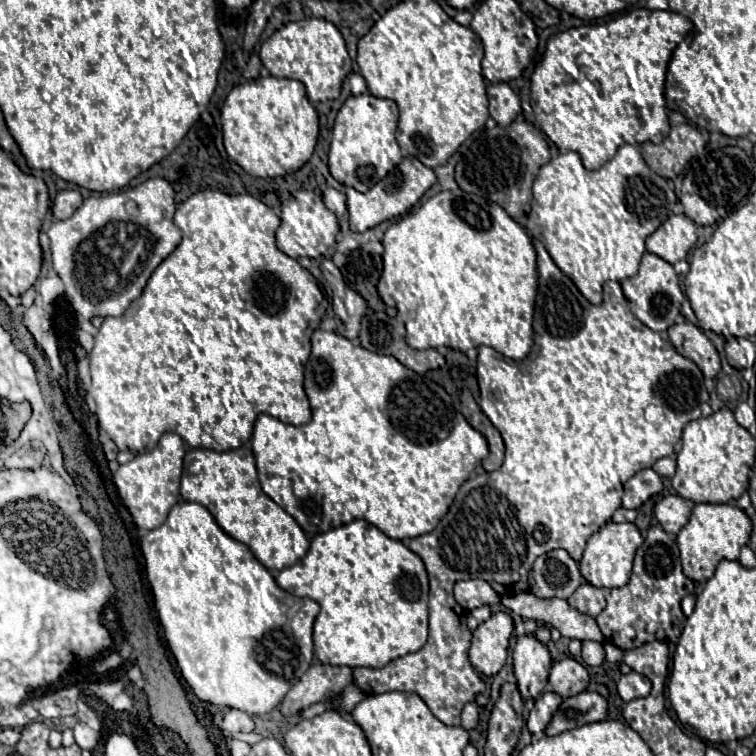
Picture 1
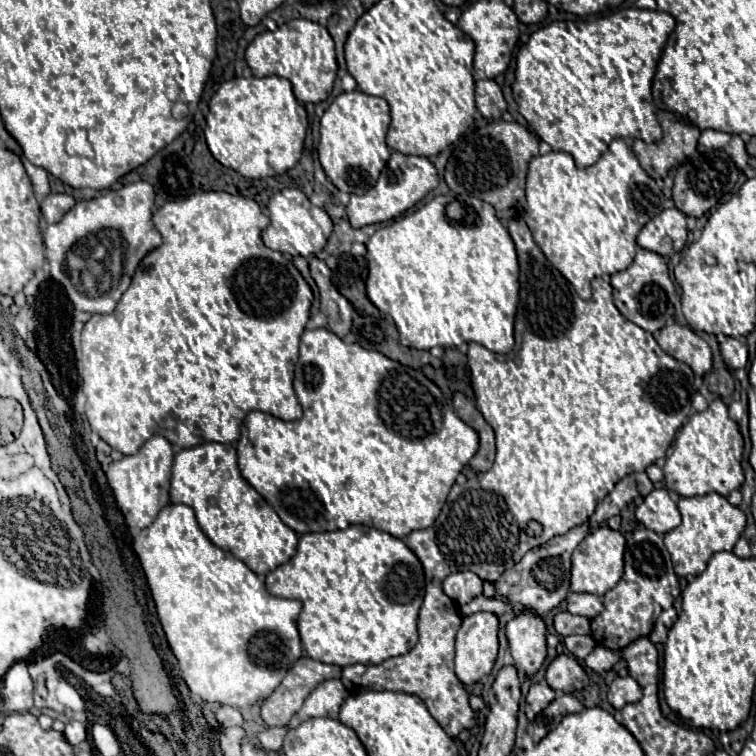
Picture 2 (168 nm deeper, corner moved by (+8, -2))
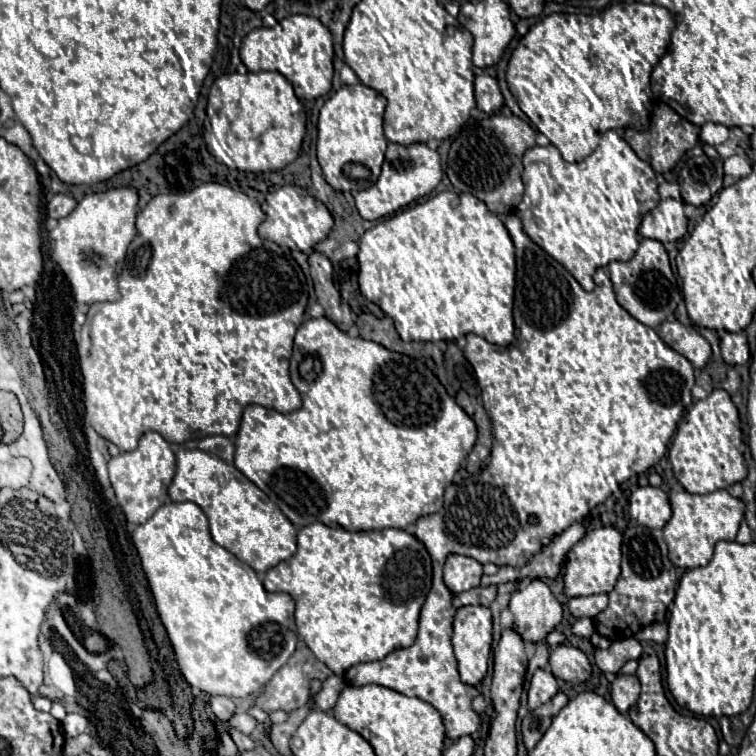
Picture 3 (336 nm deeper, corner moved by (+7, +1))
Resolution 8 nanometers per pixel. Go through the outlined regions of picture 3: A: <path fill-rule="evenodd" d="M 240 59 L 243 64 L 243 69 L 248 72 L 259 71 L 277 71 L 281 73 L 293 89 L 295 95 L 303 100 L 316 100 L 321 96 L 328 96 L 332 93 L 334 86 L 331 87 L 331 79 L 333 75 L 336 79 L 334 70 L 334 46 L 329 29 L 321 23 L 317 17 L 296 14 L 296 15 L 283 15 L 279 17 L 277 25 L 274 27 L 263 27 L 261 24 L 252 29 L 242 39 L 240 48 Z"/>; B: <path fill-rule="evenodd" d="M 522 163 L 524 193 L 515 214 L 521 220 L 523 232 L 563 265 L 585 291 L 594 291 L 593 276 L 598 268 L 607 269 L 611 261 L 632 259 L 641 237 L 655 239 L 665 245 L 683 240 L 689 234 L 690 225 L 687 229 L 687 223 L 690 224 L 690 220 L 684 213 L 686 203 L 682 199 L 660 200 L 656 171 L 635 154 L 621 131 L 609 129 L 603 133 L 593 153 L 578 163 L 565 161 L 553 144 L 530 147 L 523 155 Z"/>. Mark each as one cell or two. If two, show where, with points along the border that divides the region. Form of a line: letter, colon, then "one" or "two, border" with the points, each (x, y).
A: one
B: two, border (660, 200), (640, 220), (637, 232), (641, 236)

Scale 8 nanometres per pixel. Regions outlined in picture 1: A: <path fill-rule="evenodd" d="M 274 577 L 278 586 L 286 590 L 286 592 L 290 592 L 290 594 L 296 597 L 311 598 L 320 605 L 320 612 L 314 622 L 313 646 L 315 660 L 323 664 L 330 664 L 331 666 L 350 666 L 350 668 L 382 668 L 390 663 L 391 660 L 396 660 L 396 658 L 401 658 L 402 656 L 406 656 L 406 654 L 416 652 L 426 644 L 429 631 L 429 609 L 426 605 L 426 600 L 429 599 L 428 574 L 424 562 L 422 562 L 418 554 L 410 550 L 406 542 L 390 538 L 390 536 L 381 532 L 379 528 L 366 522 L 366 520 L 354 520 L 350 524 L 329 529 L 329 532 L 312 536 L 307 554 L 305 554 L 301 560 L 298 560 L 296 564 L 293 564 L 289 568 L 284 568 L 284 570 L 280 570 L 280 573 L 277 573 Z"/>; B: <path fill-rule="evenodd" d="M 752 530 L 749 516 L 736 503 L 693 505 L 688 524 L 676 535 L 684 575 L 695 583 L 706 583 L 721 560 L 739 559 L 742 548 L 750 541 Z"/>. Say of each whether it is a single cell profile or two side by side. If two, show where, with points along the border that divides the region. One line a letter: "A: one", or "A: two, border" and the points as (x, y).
A: one
B: one

